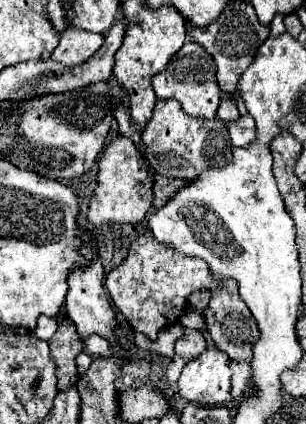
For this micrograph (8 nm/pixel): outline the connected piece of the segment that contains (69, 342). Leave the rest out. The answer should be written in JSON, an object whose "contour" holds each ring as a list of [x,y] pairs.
{"contour":[[[70,317],[58,319],[58,331],[48,341],[52,361],[56,363],[56,377],[58,377],[58,391],[66,391],[68,387],[78,383],[78,365],[76,357],[84,351],[82,337],[76,333],[76,325]]]}

